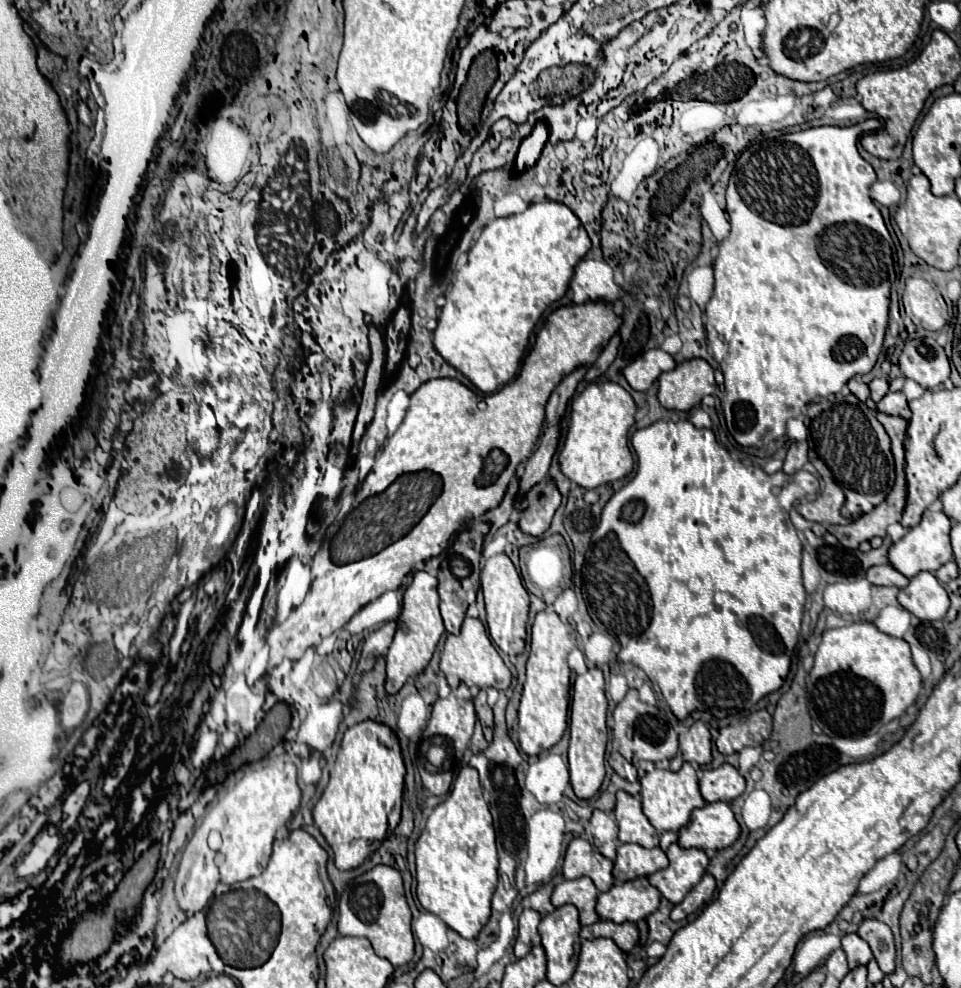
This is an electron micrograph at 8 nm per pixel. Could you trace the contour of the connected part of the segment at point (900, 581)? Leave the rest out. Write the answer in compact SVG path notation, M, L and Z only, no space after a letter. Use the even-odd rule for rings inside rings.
M874 565L872 569L868 569L866 579L872 585L894 585L894 587L908 585L908 579L902 573L898 573L896 569L892 569L890 565Z

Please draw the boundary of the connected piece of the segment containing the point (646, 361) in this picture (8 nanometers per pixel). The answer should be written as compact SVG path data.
M650 349L638 359L634 359L628 367L624 367L624 377L634 391L648 391L650 385L660 377L660 373L674 369L676 363L672 355L662 349Z

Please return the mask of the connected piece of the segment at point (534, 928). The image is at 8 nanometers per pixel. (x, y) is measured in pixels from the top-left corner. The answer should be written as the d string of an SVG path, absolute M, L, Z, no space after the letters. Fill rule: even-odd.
M524 909L520 915L518 923L518 937L514 943L514 955L516 959L522 959L534 945L540 945L540 935L538 935L538 923L540 923L540 913L534 909Z

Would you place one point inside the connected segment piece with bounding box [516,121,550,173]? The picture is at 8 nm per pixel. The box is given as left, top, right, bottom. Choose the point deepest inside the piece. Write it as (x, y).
(531, 149)

